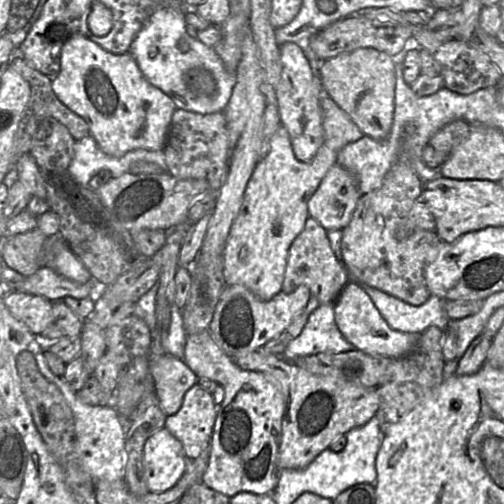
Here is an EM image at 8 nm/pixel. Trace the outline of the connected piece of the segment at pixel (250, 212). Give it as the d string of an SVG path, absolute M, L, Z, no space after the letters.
M324 88L320 94L323 116L324 141L316 155L309 161L296 158L290 136L281 126L269 140L269 152L257 163L247 184L244 200L235 219L223 251L224 277L227 285L241 285L262 300L270 300L282 291L289 249L295 238L303 231L307 219L308 202L316 192L329 169L337 163L340 150L349 143L362 138L364 134L345 111L329 97Z

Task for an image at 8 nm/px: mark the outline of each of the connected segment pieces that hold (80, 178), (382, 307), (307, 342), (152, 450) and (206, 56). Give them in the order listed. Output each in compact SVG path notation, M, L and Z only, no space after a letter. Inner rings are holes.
M92 135L75 141L73 159L68 167L69 173L81 184L88 185L93 176L102 170L109 171L113 177L129 173L130 166L137 161L151 162L166 171L163 151L136 149L122 157L106 154Z
M350 276L350 281L356 282L365 290L393 330L420 334L431 326L445 329L450 323L445 309L445 301L450 300L431 295L424 304L413 306L365 283L360 283L352 276Z
M321 304L310 314L304 329L290 342L283 356L284 359L292 361L302 356L337 354L354 349L336 325L334 305Z
M168 429L156 431L145 442L143 468L151 492L161 493L175 486L187 463L182 443Z
M159 8L149 15L128 53L147 81L170 96L177 109L202 115L224 111L236 84L236 74L226 70L214 47L206 46L196 36L196 30L185 21L184 10ZM184 33L191 36L186 52L181 50L185 45Z

